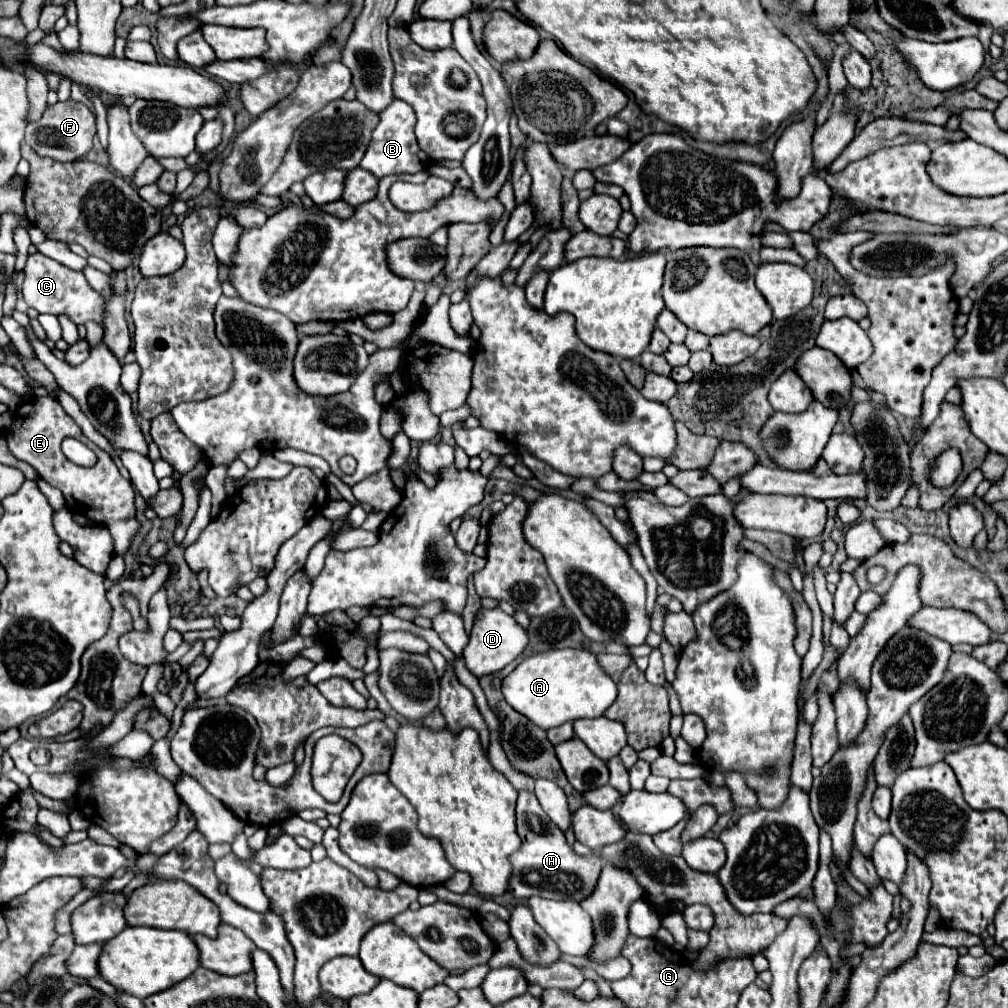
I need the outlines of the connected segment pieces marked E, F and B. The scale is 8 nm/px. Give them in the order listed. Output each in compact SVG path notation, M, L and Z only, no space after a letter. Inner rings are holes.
M42 395L42 397L24 401L16 409L12 425L6 429L6 443L16 459L32 465L44 481L48 481L52 487L56 487L64 493L66 505L72 513L82 513L86 519L90 519L94 523L108 525L112 539L114 539L116 555L122 557L126 553L126 549L138 529L132 483L120 475L118 467L114 465L114 461L110 459L110 455L106 451L102 451L98 445L94 445L90 439L86 439L82 435L82 429L74 423L74 419L62 409L62 405L54 397ZM64 437L76 437L84 445L88 445L98 457L96 465L80 467L80 465L68 461L64 457L64 453L60 451L60 443Z
M66 101L66 103L56 103L52 107L46 107L44 115L38 121L28 123L24 141L40 157L50 157L56 161L76 161L82 159L92 149L94 135L96 135L96 119L92 111L82 103Z
M394 99L386 111L380 113L380 121L376 129L372 131L372 141L364 153L364 159L360 163L362 169L374 173L376 177L396 175L396 173L418 173L426 169L426 155L422 155L422 149L418 147L414 139L414 123L416 115L408 103L402 103Z

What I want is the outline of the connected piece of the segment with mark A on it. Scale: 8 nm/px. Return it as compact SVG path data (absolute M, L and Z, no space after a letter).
M550 649L526 657L502 679L506 703L544 731L580 717L600 717L616 699L616 683L598 667L596 655L586 649Z

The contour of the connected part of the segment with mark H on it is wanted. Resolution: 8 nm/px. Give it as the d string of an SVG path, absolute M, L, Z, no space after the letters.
M526 791L518 793L516 833L520 835L522 845L514 855L510 855L512 875L508 881L508 891L512 891L516 899L538 895L558 901L582 901L586 895L590 895L604 865L602 859L598 859L598 851L588 857L576 855L568 847L564 833L542 811L536 795Z

